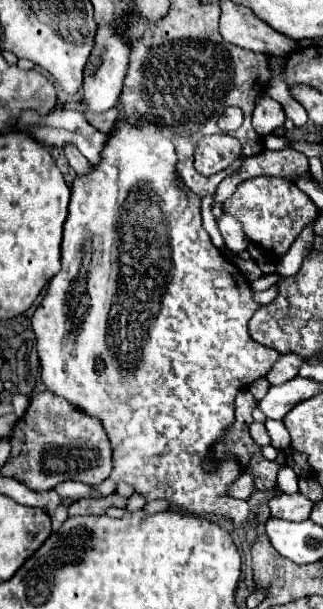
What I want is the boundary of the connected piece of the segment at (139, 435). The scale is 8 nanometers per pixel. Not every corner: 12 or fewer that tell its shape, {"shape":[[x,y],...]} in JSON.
{"shape":[[174,145],[72,181],[32,317],[110,479],[236,527],[236,393],[280,353]]}

